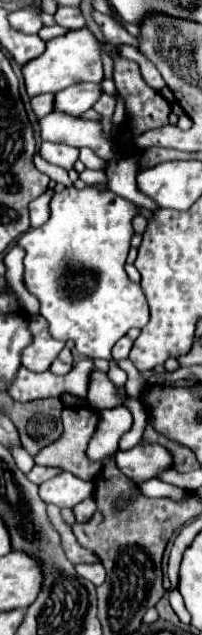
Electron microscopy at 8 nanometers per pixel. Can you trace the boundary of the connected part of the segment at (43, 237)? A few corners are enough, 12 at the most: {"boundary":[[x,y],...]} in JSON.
{"boundary":[[65,188],[19,238],[55,340],[87,358],[149,320],[123,270],[137,204]]}

